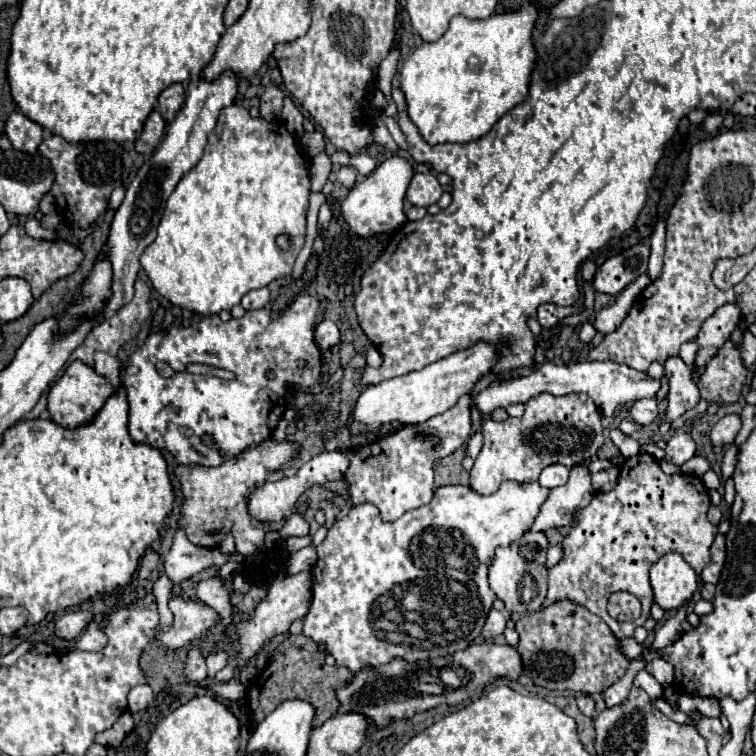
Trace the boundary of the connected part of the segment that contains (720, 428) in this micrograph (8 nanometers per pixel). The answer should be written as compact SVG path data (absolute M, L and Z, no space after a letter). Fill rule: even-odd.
M735 414L721 418L711 430L711 446L731 446L737 432L741 428L741 420Z

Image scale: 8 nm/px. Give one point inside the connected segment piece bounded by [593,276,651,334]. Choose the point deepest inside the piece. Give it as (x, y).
(606, 320)

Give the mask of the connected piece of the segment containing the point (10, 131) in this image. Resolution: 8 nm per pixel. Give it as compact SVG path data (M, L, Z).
M13 112L5 126L5 134L11 140L13 148L19 152L35 154L39 142L43 140L43 128L21 112Z

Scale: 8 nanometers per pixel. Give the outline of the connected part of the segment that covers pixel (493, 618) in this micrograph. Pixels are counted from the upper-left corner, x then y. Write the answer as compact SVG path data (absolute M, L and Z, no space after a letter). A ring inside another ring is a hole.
M491 610L481 634L483 634L487 640L493 640L495 636L503 634L503 630L505 630L505 616L503 616L499 610Z

